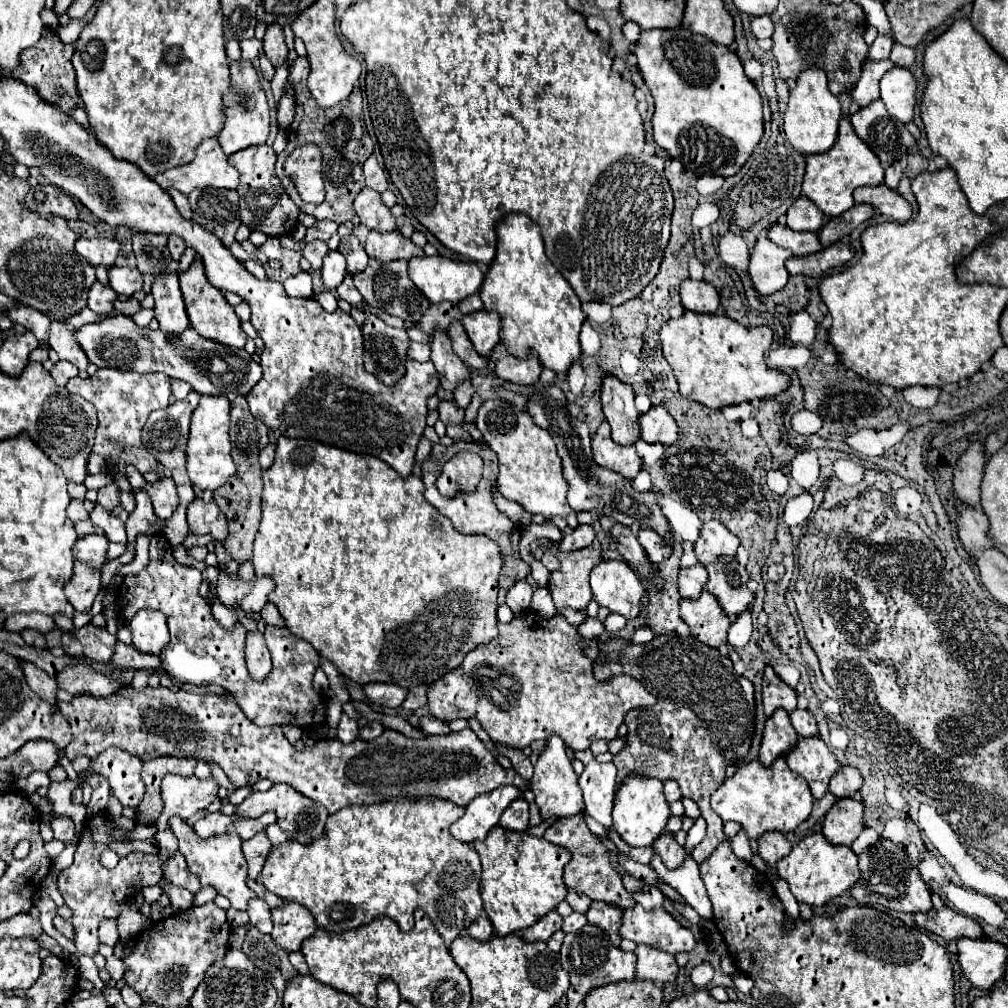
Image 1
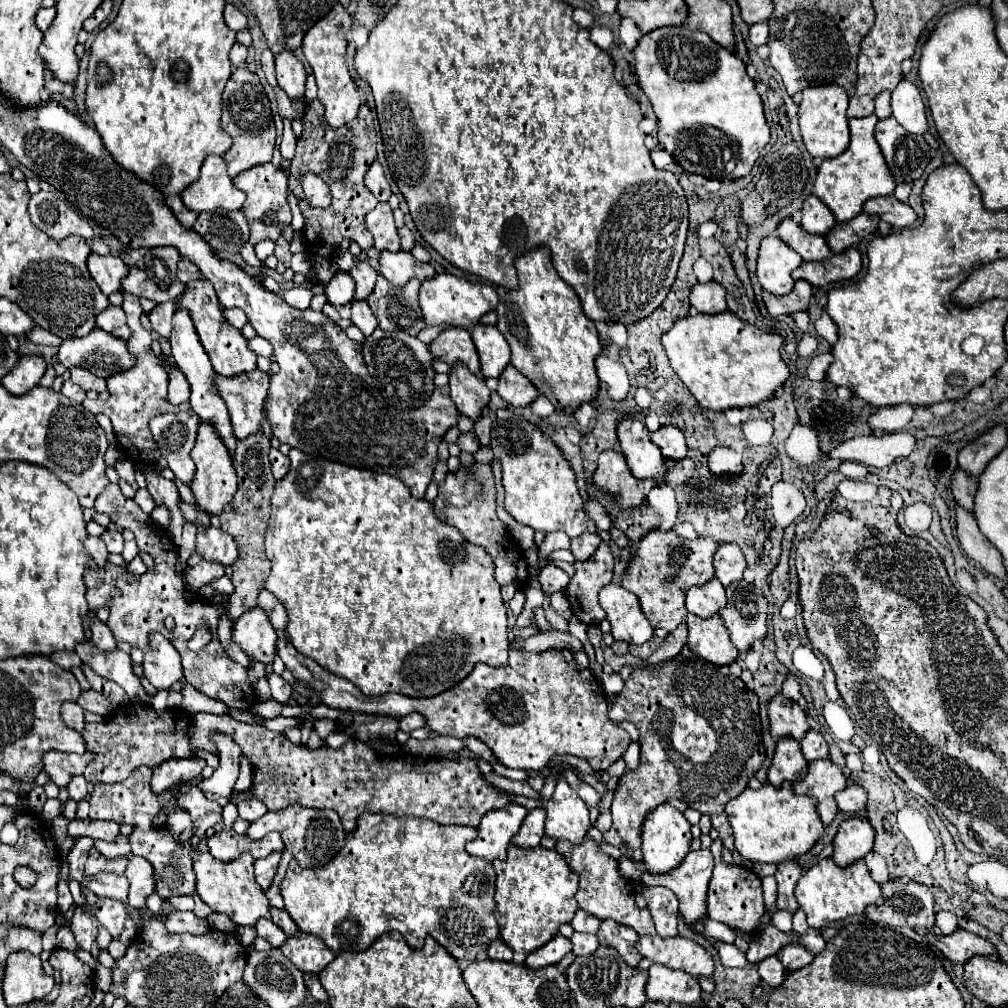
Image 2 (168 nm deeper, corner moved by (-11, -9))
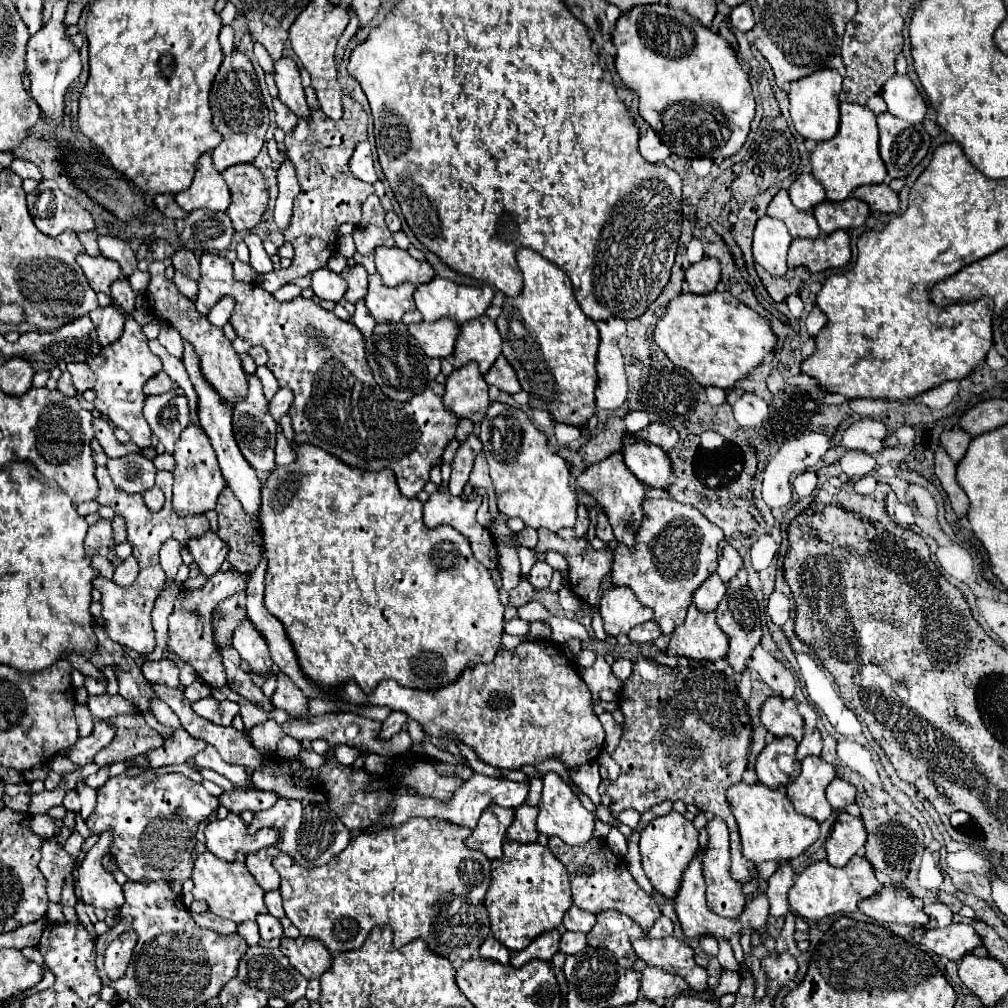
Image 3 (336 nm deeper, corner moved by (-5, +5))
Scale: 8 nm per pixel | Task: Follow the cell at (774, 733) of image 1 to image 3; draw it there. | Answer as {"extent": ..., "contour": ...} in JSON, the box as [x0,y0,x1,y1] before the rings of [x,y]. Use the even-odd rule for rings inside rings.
{"extent":[756,738,798,790],"contour":[[[774,738],[760,752],[760,756],[756,758],[756,774],[764,786],[774,790],[780,786],[788,786],[792,782],[794,776],[791,775],[798,764],[797,746],[796,740],[792,740],[792,738]]]}

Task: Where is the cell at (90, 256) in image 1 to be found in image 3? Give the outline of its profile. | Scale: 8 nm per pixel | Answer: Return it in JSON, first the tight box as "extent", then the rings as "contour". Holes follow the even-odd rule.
{"extent":[76,252,122,296],"contour":[[[86,252],[80,254],[80,258],[76,258],[78,266],[82,268],[88,284],[92,286],[94,292],[104,292],[110,296],[110,286],[112,282],[116,282],[122,274],[120,274],[120,266],[118,262],[112,262],[110,258],[104,256],[88,256]]]}

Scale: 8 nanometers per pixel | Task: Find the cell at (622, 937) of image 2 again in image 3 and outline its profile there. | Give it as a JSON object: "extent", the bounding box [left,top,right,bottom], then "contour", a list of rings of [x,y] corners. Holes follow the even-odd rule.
{"extent":[586,910,644,968],"contour":[[[616,910],[600,912],[596,918],[598,918],[596,926],[588,932],[588,938],[586,938],[588,946],[606,948],[616,956],[622,968],[632,968],[632,964],[636,962],[636,954],[632,950],[630,940],[644,938],[644,932],[640,930],[640,926],[636,926],[632,918]]]}

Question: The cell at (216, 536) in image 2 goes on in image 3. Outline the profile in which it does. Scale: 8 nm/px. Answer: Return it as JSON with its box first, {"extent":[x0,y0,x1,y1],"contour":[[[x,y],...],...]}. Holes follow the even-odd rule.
{"extent":[188,532,228,578],"contour":[[[206,532],[200,538],[192,538],[188,544],[190,554],[194,556],[194,562],[198,564],[200,574],[204,574],[206,578],[210,578],[212,574],[216,574],[222,566],[222,562],[226,560],[228,554],[228,546],[224,540],[218,538],[218,534],[214,532]]]}

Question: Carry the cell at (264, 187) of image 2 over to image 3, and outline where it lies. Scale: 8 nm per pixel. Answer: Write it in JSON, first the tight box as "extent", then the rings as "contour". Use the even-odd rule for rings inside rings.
{"extent":[222,164,268,230],"contour":[[[236,164],[224,170],[222,178],[226,180],[232,194],[228,216],[234,230],[252,230],[268,206],[268,192],[262,172],[254,164]]]}

